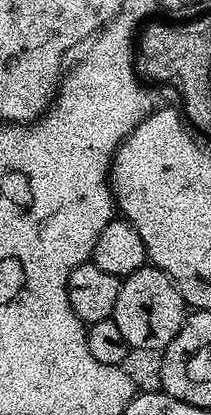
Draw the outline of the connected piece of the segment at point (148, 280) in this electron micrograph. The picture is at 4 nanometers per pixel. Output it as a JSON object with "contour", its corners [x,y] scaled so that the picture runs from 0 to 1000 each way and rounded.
{"contour":[[[687,641],[583,667],[526,764],[597,812],[611,841],[754,851],[844,805],[882,769],[882,735],[834,682],[768,648]]]}

